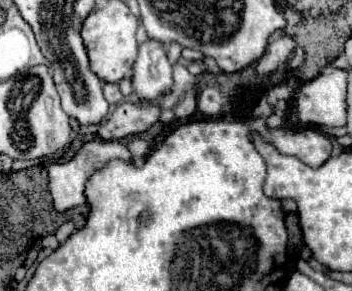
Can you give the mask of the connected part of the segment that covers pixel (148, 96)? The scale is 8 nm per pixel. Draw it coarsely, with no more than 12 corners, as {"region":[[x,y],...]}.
{"region":[[163,43],[139,47],[133,89],[153,101],[171,89],[171,63]]}

